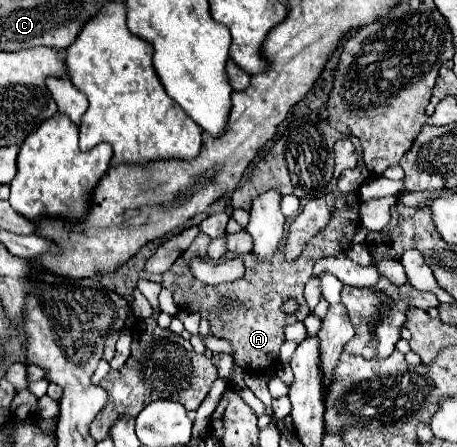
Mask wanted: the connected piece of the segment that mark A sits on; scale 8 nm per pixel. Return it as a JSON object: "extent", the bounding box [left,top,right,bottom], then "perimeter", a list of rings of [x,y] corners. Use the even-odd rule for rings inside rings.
{"extent":[162,188,360,372],"perimeter":[[[334,188],[334,210],[330,216],[330,222],[326,228],[322,228],[306,246],[304,252],[296,260],[284,260],[284,250],[278,250],[272,258],[268,260],[258,260],[254,254],[244,254],[244,266],[246,274],[240,280],[218,284],[218,286],[208,286],[200,282],[192,270],[190,264],[178,264],[164,272],[162,276],[162,286],[170,288],[174,292],[174,300],[180,308],[198,312],[202,318],[210,322],[210,332],[226,338],[232,342],[236,350],[236,362],[246,370],[246,372],[268,372],[280,364],[278,360],[278,350],[284,342],[284,326],[293,324],[298,320],[304,320],[310,311],[303,296],[304,286],[312,276],[312,266],[318,258],[322,256],[332,256],[326,252],[344,252],[352,236],[356,232],[356,226],[360,226],[360,216],[350,216],[348,214],[348,196],[338,192]],[[286,262],[286,266],[284,266]],[[294,298],[298,302],[299,309],[296,314],[284,316],[282,313],[282,302]],[[279,307],[279,312],[276,312]]]}

